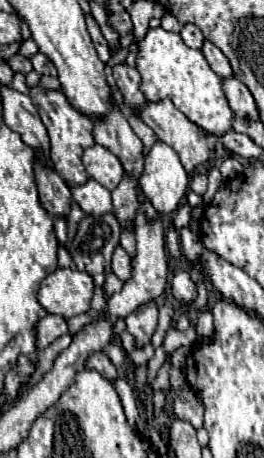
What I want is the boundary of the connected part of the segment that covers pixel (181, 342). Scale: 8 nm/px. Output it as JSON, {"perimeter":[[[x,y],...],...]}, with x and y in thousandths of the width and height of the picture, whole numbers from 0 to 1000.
{"perimeter":[[[716,716],[708,725],[678,725],[678,721],[640,721],[633,725],[633,734],[625,734],[625,742],[617,742],[617,764],[625,764],[625,773],[640,777],[663,760],[678,760],[678,755],[716,755],[716,751],[731,751],[746,742],[746,729],[739,729],[739,721],[731,716]]]}

